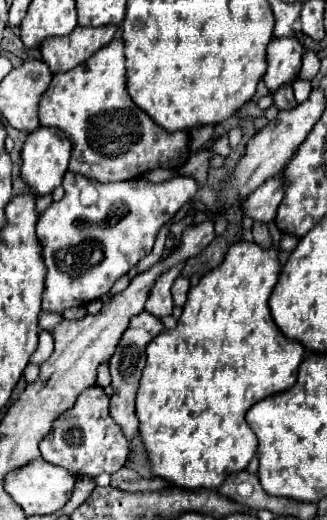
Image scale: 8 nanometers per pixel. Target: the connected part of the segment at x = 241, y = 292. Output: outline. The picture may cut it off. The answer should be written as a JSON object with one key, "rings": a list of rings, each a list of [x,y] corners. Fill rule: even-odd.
{"rings":[[[268,222],[268,230],[270,230],[270,246],[268,248],[262,248],[260,244],[256,242],[246,242],[246,240],[240,240],[240,242],[234,242],[228,250],[226,250],[226,256],[222,260],[220,266],[216,266],[214,270],[210,270],[206,276],[200,278],[200,282],[196,286],[190,288],[190,294],[188,294],[188,300],[182,308],[182,316],[176,324],[174,330],[164,330],[160,332],[146,348],[146,354],[148,354],[148,360],[146,360],[146,368],[142,372],[142,380],[140,380],[140,392],[138,392],[138,398],[136,398],[136,412],[138,412],[138,418],[140,418],[140,436],[142,436],[142,442],[146,444],[148,448],[148,458],[152,462],[152,474],[154,476],[160,476],[180,488],[190,488],[190,490],[196,490],[196,488],[218,488],[224,478],[230,474],[230,472],[238,472],[238,470],[244,470],[248,466],[248,462],[252,460],[252,456],[256,454],[256,434],[254,430],[248,426],[246,422],[246,412],[252,404],[256,404],[258,400],[264,400],[266,396],[272,396],[272,394],[278,394],[278,392],[284,392],[288,390],[294,382],[296,382],[296,376],[298,376],[298,366],[304,358],[304,346],[292,338],[286,338],[280,328],[274,324],[272,316],[270,316],[270,306],[268,306],[268,298],[278,282],[278,274],[280,274],[280,258],[278,258],[278,246],[280,246],[280,238],[282,238],[282,232],[276,228],[274,222]]]}

